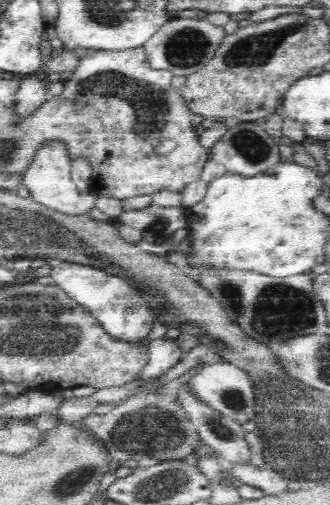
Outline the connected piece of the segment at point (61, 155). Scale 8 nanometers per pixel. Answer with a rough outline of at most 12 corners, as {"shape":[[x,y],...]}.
{"shape":[[61,143],[38,149],[23,174],[35,203],[66,214],[88,214],[97,194],[71,181]]}

